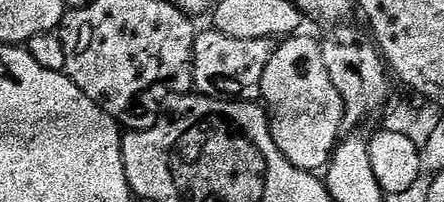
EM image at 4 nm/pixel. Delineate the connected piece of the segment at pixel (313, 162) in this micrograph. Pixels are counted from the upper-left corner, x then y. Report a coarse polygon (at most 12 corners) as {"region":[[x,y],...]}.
{"region":[[306,33],[275,46],[262,99],[274,144],[318,173],[344,104]]}

